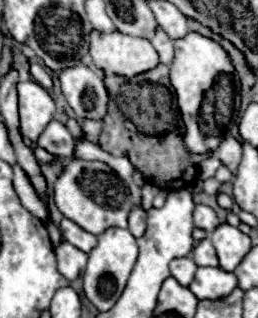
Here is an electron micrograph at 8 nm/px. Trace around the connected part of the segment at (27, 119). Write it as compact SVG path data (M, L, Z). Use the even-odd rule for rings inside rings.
M33 80L19 82L17 92L19 92L21 132L25 138L35 142L45 130L45 126L53 120L55 102L47 94L47 90Z

